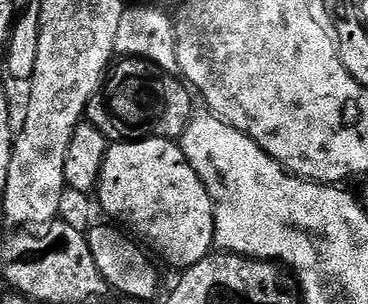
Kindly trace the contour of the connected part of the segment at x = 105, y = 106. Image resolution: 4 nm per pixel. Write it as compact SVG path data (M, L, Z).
M121 58L111 68L98 94L90 101L86 112L87 122L102 129L109 141L179 140L184 130L178 127L176 121L176 87L181 85L178 85L178 77L173 72L163 71L145 59Z

